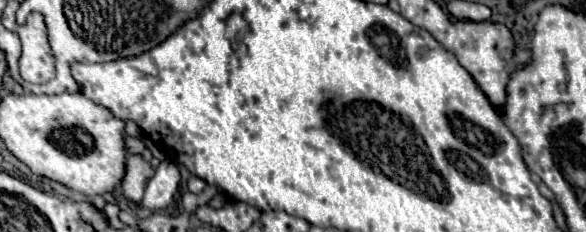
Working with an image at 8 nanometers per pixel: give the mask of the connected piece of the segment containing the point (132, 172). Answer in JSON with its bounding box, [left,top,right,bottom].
[122,154,154,202]

